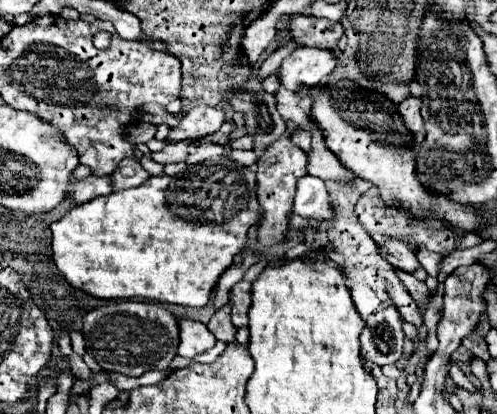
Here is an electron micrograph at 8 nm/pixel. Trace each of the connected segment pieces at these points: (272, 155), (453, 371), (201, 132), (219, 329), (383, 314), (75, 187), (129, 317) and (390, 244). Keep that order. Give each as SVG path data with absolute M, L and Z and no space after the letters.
M281 136L271 146L267 146L265 154L257 160L255 176L257 176L257 198L263 208L261 224L259 224L259 240L265 242L265 246L269 246L285 238L291 200L297 190L297 180L307 176L307 154L301 148L297 148L289 136Z
M457 364L451 365L449 375L457 386L464 388L469 392L477 392L481 390L479 386L473 384L470 379L464 375Z
M199 104L187 112L179 126L173 126L167 140L185 140L185 138L205 138L215 134L225 122L225 112L219 106Z
M225 304L223 308L219 308L219 310L211 316L207 328L215 334L217 340L221 340L221 342L225 342L225 344L237 342L237 340L235 340L237 328L235 328L233 322L231 322L231 304Z
M395 306L375 312L363 328L363 358L379 366L395 364L403 356L403 318Z
M87 176L83 180L71 180L69 196L75 204L83 204L97 196L107 196L113 192L111 176Z
M111 302L91 310L83 318L83 336L87 354L91 354L103 370L125 376L141 376L149 370L167 370L177 354L179 322L177 318L155 302Z
M385 240L381 246L379 246L381 254L397 268L397 270L403 270L403 272L415 272L417 268L421 268L415 252L401 240Z

